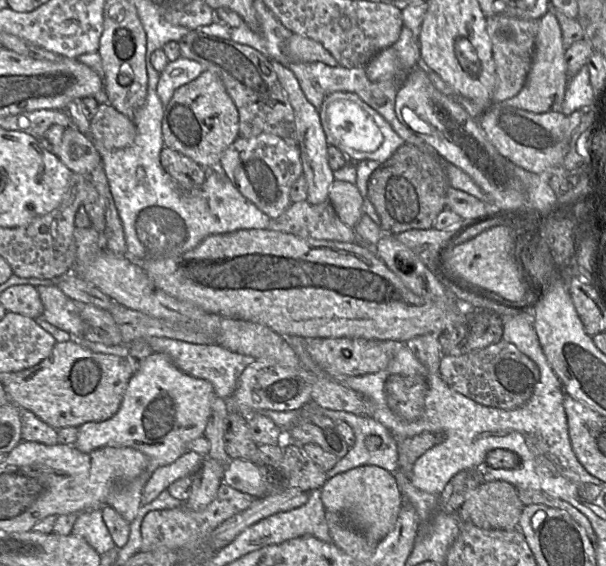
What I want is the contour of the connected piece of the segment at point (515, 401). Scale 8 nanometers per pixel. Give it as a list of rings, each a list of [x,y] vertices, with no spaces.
[[[503,339],[459,356],[443,355],[439,375],[451,389],[478,404],[506,410],[524,406],[540,380],[538,365],[514,344]]]

